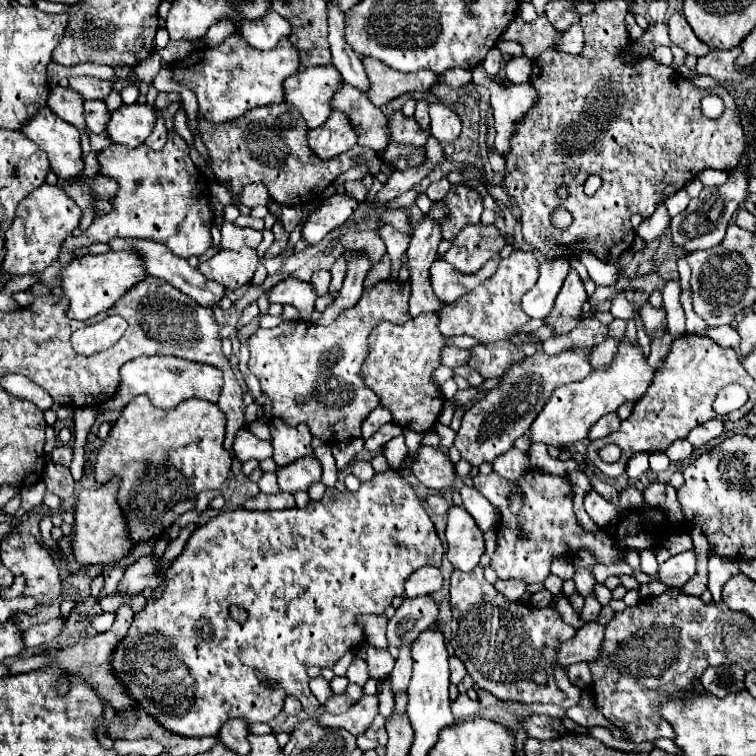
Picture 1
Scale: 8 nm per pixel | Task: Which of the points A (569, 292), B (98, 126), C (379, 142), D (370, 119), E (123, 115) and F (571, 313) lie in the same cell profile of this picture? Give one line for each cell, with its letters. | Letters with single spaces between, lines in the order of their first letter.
A F
B
C D
E

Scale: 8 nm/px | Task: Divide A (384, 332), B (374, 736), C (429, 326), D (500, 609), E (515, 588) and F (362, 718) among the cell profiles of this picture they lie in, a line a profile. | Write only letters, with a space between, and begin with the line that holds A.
A C
B
D
E
F

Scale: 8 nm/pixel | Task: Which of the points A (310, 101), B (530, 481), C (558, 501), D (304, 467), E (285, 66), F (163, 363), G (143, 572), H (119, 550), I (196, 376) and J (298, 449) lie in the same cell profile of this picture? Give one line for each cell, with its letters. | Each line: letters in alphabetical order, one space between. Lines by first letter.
A
B C
D
E
F I
G
H
J

